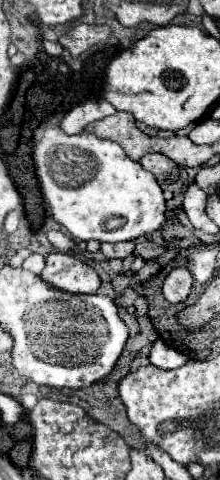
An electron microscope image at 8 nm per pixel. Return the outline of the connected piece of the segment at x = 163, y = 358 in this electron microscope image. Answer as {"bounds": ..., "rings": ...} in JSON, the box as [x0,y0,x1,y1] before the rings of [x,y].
{"bounds":[150,341,188,369],"rings":[[[156,341],[150,351],[150,361],[152,361],[152,365],[156,365],[160,369],[178,369],[188,363],[188,357],[184,353],[168,347],[164,341]]]}

